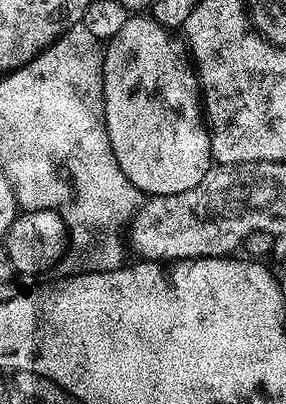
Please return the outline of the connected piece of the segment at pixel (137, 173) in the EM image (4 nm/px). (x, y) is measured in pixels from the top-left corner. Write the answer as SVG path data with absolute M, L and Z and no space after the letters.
M130 16L123 24L119 40L104 47L103 96L105 97L105 123L115 160L123 168L123 176L139 188L142 195L158 198L175 196L195 188L215 164L211 152L209 128L203 117L201 87L197 84L197 71L187 53L187 47L176 33L160 26L152 16Z

